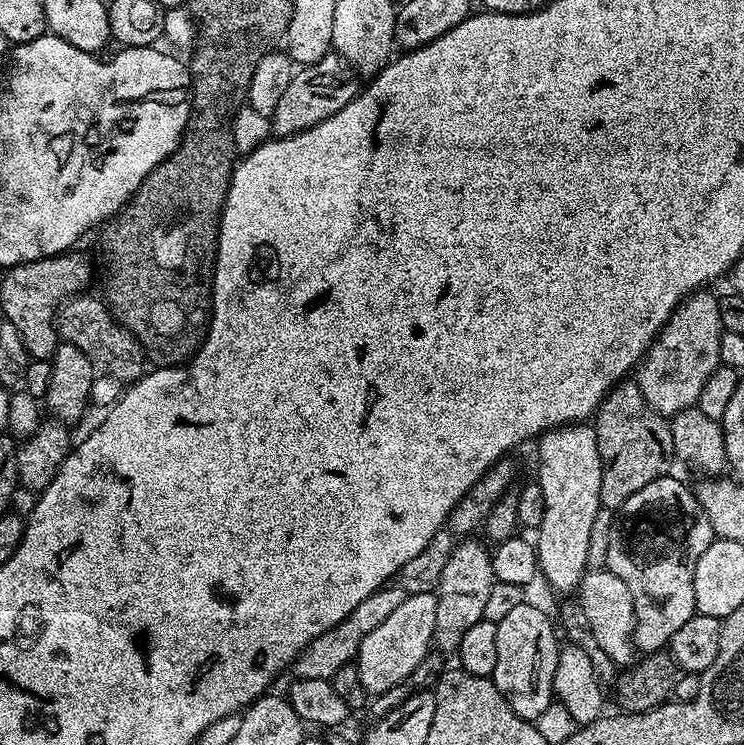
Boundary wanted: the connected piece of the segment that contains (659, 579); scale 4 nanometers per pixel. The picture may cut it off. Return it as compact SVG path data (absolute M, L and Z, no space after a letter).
M672 474L663 476L650 482L650 486L642 486L638 494L630 494L630 498L626 498L626 502L619 508L612 526L606 568L607 571L618 574L618 578L622 578L622 582L626 582L626 587L630 590L636 615L632 640L644 654L667 649L680 627L697 615L694 566L698 566L698 558L706 554L706 546L710 546L714 539L710 518L706 518L702 506L696 501L695 491L674 477Z

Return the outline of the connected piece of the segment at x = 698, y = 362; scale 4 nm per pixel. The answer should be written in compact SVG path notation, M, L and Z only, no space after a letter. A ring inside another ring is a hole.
M712 290L693 292L676 307L634 369L634 383L638 390L642 390L642 398L646 398L659 416L671 418L682 410L696 407L702 386L706 386L706 378L721 367L720 347L724 331L720 296Z

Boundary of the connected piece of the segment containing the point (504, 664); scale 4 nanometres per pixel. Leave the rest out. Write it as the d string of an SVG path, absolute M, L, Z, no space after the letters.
M526 602L522 606L517 606L511 614L506 614L506 618L499 620L496 629L498 630L498 662L494 665L490 679L494 682L494 686L498 686L502 698L506 698L514 714L518 714L524 720L535 722L542 712L554 703L552 683L562 649L561 642L556 641L557 625L552 625L551 618L542 609L535 608L532 602Z

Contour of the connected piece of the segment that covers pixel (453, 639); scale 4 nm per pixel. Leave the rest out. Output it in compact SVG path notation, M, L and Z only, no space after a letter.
M468 538L453 547L452 554L443 567L442 578L436 591L438 607L433 643L439 651L446 654L457 651L466 631L484 619L490 587L496 581L491 551L474 540L476 539Z

